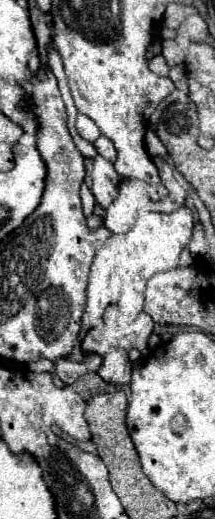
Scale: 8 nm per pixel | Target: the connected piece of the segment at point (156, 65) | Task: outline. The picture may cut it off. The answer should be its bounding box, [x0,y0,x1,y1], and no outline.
[148,55,168,77]

